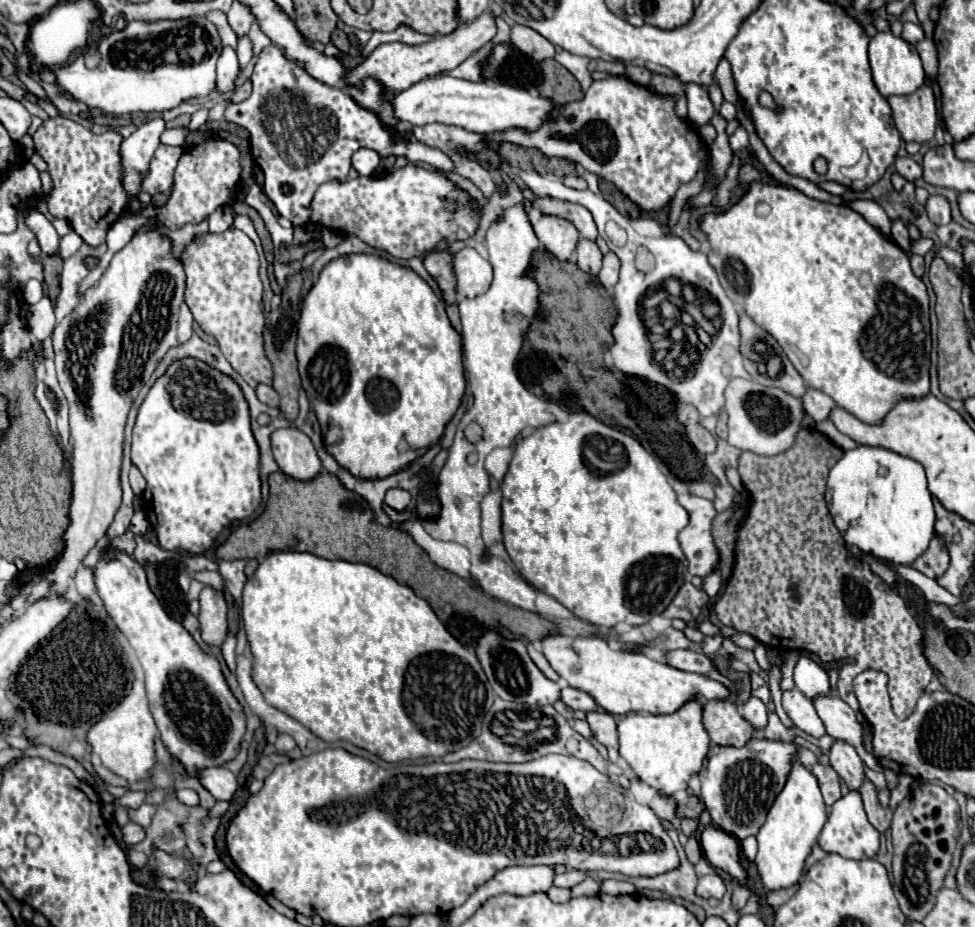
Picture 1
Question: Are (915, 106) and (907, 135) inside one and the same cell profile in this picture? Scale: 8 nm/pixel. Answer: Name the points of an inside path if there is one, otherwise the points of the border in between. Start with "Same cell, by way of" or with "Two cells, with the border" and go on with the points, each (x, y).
Same cell, by way of (911, 121)

